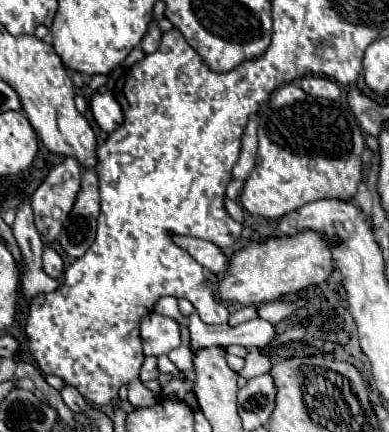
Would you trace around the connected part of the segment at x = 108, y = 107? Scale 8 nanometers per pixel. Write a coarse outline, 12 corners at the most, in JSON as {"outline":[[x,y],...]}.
{"outline":[[109,90],[93,94],[89,106],[105,132],[123,122]]}

